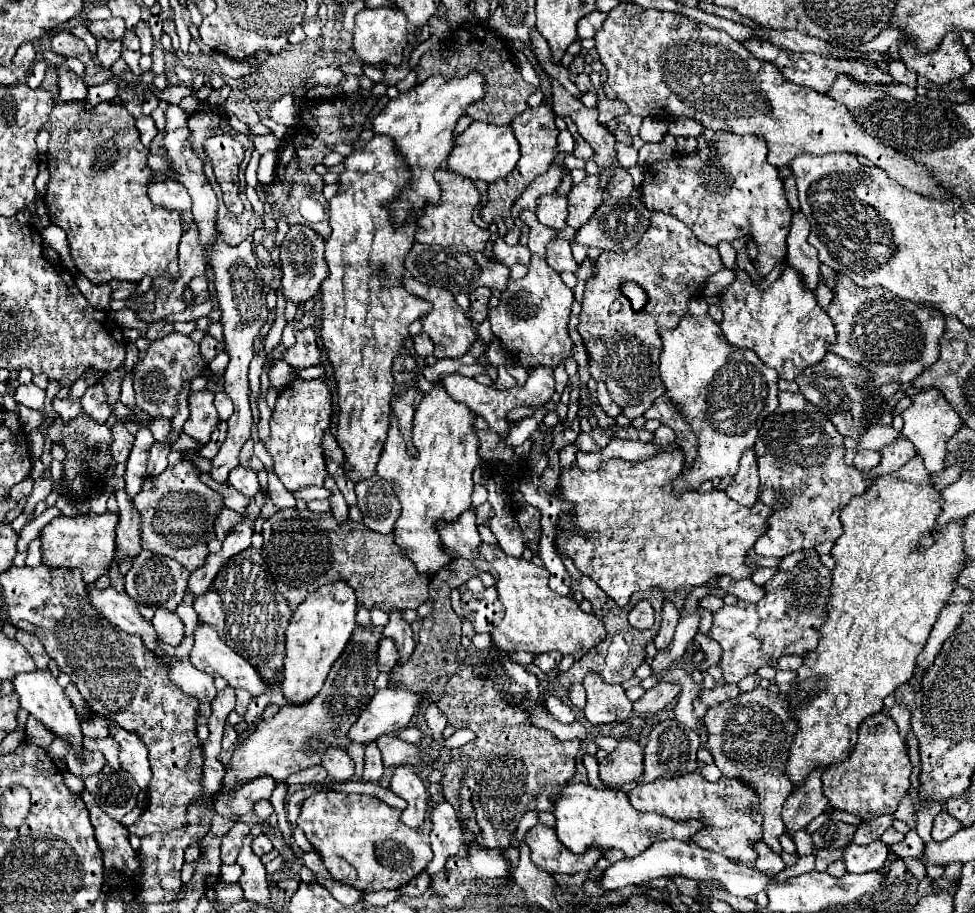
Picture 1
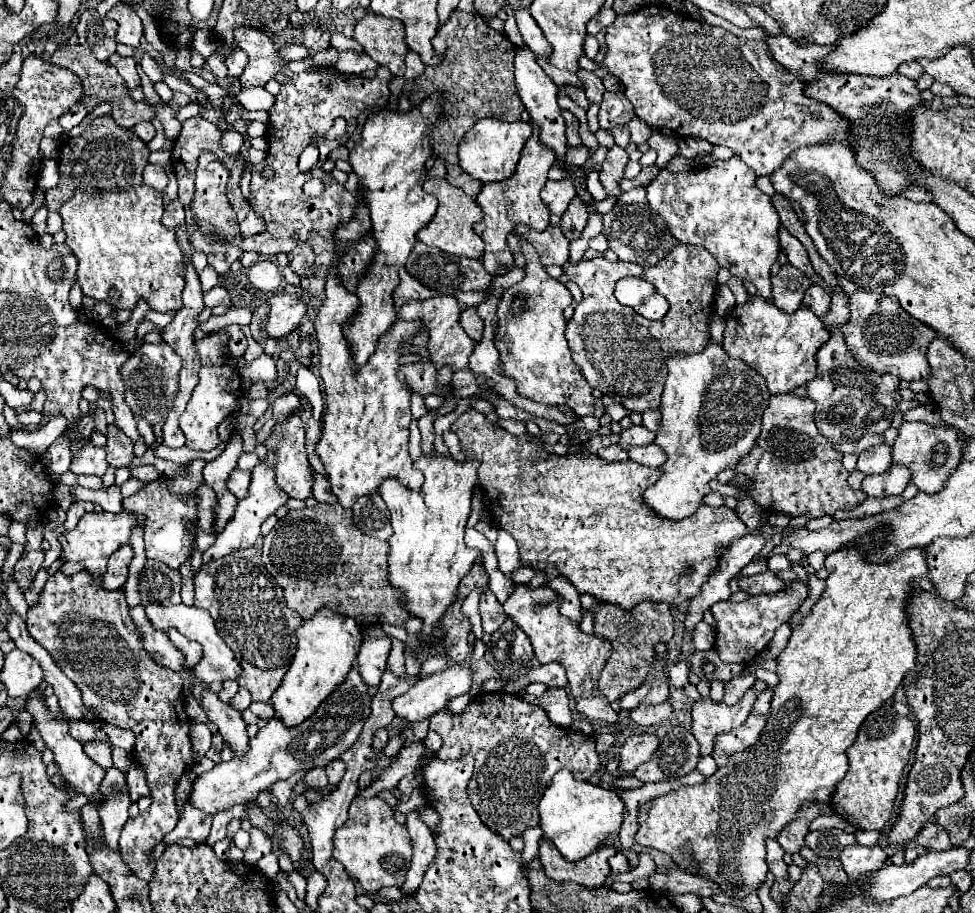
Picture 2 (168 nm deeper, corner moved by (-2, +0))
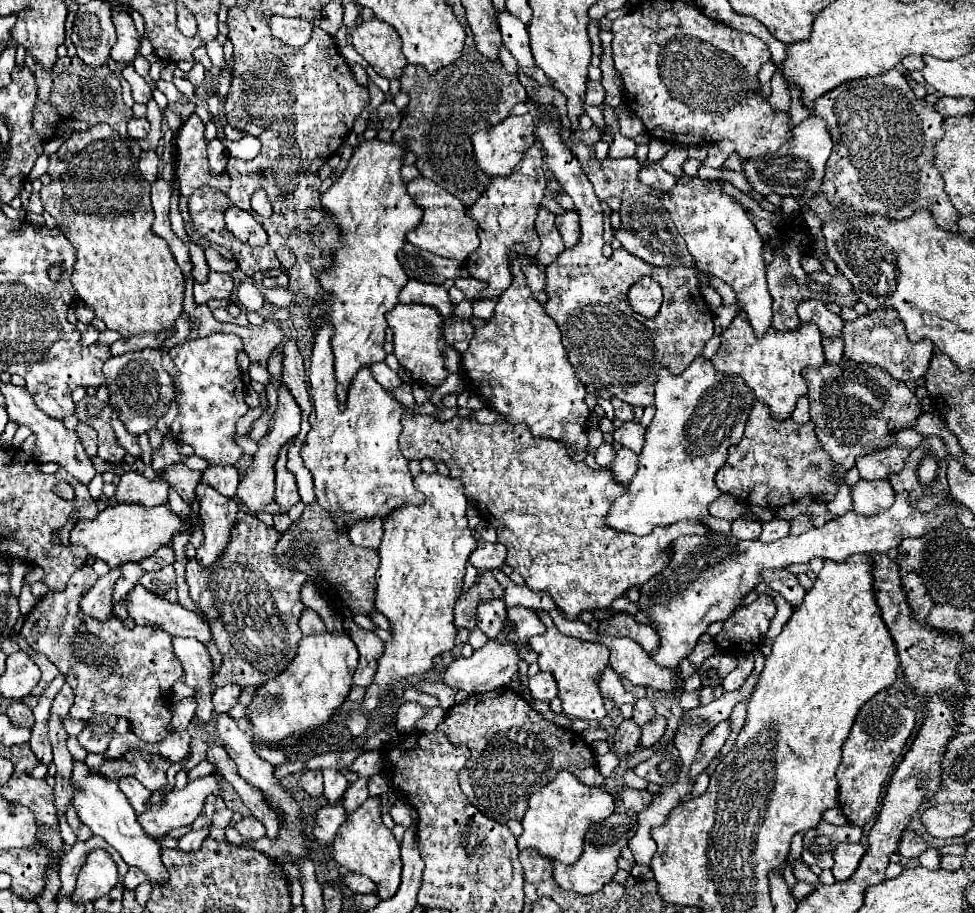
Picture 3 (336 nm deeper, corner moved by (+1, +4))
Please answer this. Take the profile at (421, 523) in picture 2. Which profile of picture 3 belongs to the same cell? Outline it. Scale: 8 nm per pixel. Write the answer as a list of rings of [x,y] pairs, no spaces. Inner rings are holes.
[[[422,472],[414,478],[414,486],[426,496],[422,506],[400,506],[386,518],[384,522],[384,538],[378,548],[380,568],[376,574],[376,598],[374,606],[382,612],[390,622],[392,640],[384,642],[384,652],[378,658],[378,672],[374,682],[366,688],[366,696],[362,706],[368,712],[376,712],[384,704],[384,696],[394,690],[394,686],[408,676],[424,674],[432,670],[432,658],[454,648],[456,626],[454,626],[454,606],[462,592],[462,580],[466,572],[468,554],[476,548],[476,540],[468,528],[466,520],[466,496],[464,486],[458,478],[442,476],[438,472],[426,474]]]

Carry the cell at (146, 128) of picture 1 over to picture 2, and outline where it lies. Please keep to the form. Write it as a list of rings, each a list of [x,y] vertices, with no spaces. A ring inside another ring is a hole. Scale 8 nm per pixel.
[[[141,122],[141,124],[137,124],[137,126],[133,126],[133,132],[143,140],[143,142],[151,142],[153,140],[153,136],[155,136],[155,128],[153,128],[153,124],[151,122]]]

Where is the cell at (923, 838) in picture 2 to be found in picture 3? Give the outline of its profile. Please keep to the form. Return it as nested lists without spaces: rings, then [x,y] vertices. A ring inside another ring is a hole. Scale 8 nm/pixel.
[[[904,830],[902,836],[900,836],[900,842],[898,842],[898,854],[904,856],[904,858],[916,858],[920,856],[924,850],[928,848],[928,844],[914,832],[908,832]]]

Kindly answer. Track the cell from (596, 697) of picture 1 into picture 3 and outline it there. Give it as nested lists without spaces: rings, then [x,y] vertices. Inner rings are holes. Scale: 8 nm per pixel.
[[[536,612],[538,618],[546,624],[546,634],[530,638],[532,652],[538,654],[538,666],[544,672],[550,672],[558,684],[558,698],[562,700],[562,710],[568,718],[582,718],[582,720],[602,720],[606,716],[602,696],[600,696],[600,674],[608,666],[608,648],[604,644],[582,642],[578,638],[570,638],[558,632],[552,618],[546,612]]]

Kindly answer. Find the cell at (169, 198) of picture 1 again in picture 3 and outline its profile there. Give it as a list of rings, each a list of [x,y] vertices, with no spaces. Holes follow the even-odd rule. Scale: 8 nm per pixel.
[[[148,150],[148,152],[142,152],[140,154],[140,172],[142,176],[152,184],[156,178],[158,178],[158,156],[154,150]]]

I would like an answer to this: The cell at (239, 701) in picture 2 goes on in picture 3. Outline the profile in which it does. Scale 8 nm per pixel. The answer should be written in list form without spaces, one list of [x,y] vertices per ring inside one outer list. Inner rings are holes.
[[[226,684],[222,688],[216,688],[216,692],[212,694],[214,710],[228,712],[234,704],[238,704],[238,696],[240,696],[240,686],[236,686],[236,684]]]

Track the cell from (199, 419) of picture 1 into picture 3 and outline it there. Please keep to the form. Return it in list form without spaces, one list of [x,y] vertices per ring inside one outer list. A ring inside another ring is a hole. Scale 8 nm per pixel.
[[[224,332],[190,340],[168,352],[178,370],[176,378],[172,378],[178,416],[174,418],[170,432],[182,444],[192,446],[194,454],[204,458],[210,466],[232,466],[242,456],[242,448],[234,442],[234,434],[236,422],[246,414],[248,404],[244,402],[244,384],[236,364],[238,352],[242,352],[240,338]]]

